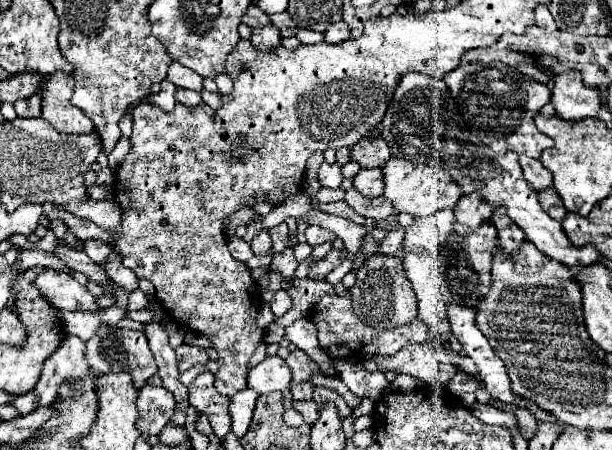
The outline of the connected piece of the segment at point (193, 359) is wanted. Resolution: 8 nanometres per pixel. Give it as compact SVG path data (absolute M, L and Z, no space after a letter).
M182 344L176 348L176 360L178 360L178 370L184 372L198 362L206 362L208 354L202 348L196 348L192 344Z

